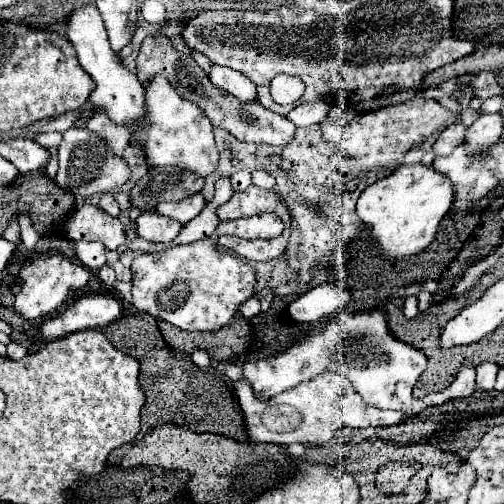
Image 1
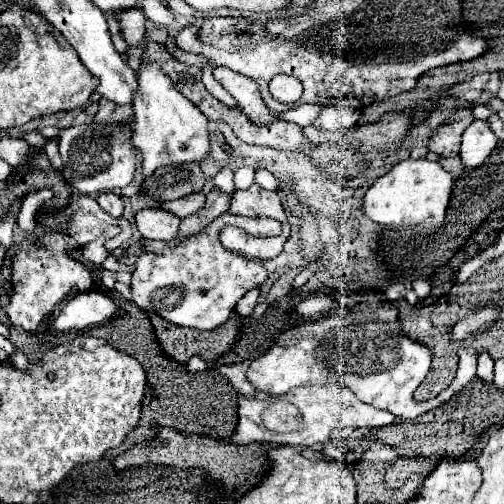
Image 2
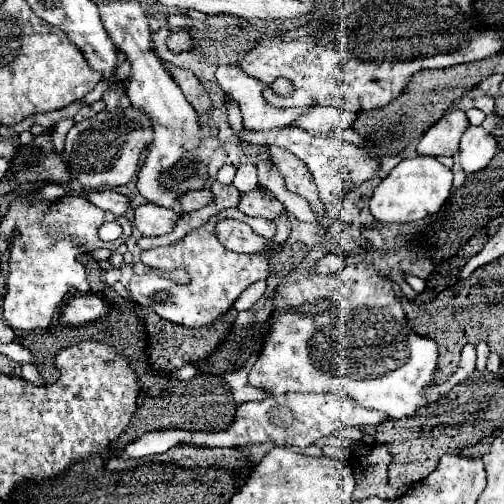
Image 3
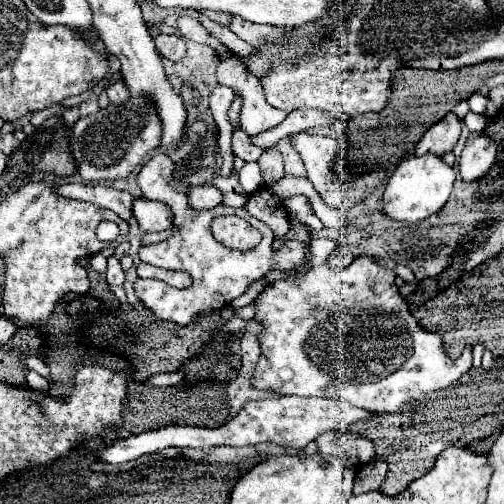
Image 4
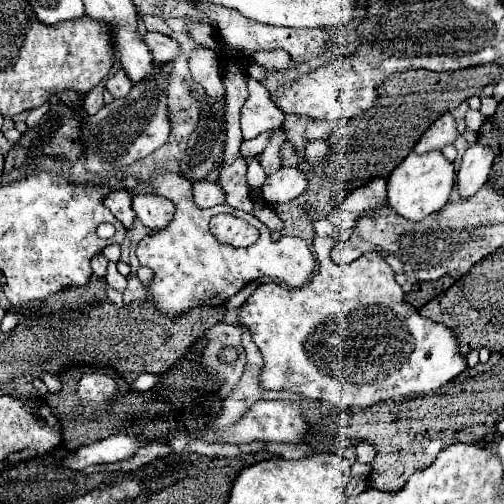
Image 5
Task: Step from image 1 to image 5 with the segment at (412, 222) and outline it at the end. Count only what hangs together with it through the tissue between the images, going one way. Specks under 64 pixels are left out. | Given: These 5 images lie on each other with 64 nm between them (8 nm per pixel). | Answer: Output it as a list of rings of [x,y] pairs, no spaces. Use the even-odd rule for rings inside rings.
[[[440,150],[426,154],[410,152],[388,176],[388,206],[394,208],[406,220],[422,220],[424,216],[438,212],[446,202],[454,186],[454,164],[448,162]]]

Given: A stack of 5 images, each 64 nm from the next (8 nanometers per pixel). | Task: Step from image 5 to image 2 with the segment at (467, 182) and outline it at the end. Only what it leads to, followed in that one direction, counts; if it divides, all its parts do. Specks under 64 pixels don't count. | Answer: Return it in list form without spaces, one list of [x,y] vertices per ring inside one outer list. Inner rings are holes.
[[[474,120],[462,134],[460,158],[466,168],[478,168],[486,162],[492,150],[498,146],[498,138],[488,128],[486,120]]]

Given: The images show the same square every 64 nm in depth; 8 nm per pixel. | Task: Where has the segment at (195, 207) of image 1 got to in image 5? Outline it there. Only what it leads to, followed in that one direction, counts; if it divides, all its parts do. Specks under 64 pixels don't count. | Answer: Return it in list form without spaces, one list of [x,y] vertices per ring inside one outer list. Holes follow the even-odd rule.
[[[202,180],[202,182],[194,184],[194,202],[200,208],[210,208],[210,206],[222,204],[224,200],[226,200],[226,194],[218,184],[214,184],[210,180]]]

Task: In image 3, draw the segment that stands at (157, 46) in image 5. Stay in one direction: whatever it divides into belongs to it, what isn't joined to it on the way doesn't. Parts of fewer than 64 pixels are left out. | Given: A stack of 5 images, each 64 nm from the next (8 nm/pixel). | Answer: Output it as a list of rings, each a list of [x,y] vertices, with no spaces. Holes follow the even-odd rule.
[[[180,30],[180,32],[174,32],[166,38],[166,46],[172,52],[186,52],[186,50],[196,46],[196,38],[192,38],[188,32]]]

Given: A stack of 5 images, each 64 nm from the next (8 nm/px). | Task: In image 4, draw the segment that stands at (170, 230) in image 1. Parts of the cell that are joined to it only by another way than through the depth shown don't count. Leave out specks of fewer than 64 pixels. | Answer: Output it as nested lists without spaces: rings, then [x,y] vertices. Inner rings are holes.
[[[136,198],[132,206],[134,218],[138,220],[140,228],[144,232],[162,232],[172,228],[172,212],[164,202],[148,200],[148,198]]]

